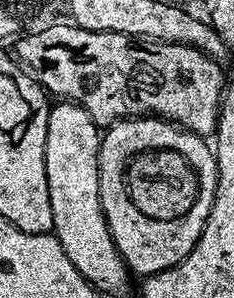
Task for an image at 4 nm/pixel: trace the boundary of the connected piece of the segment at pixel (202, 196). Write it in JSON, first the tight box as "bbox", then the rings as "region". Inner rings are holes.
{"bbox":[99,116,217,275],"region":[[[156,116],[122,118],[104,131],[99,160],[99,196],[115,248],[134,275],[158,274],[178,266],[193,251],[217,191],[217,159],[204,137]]]}

